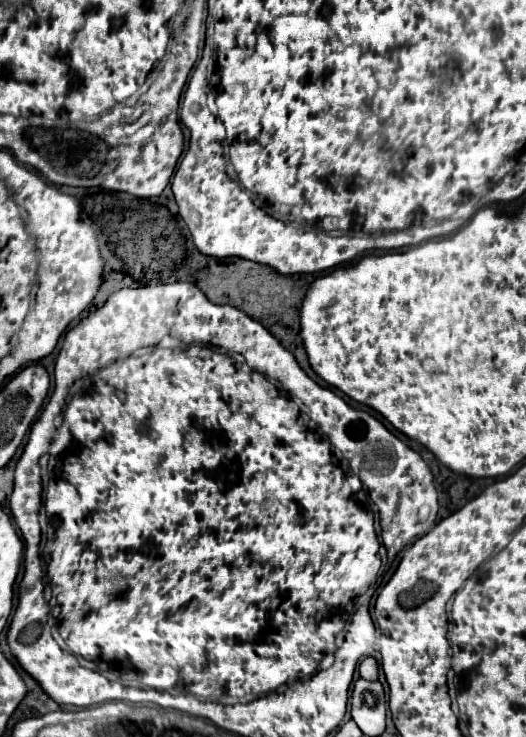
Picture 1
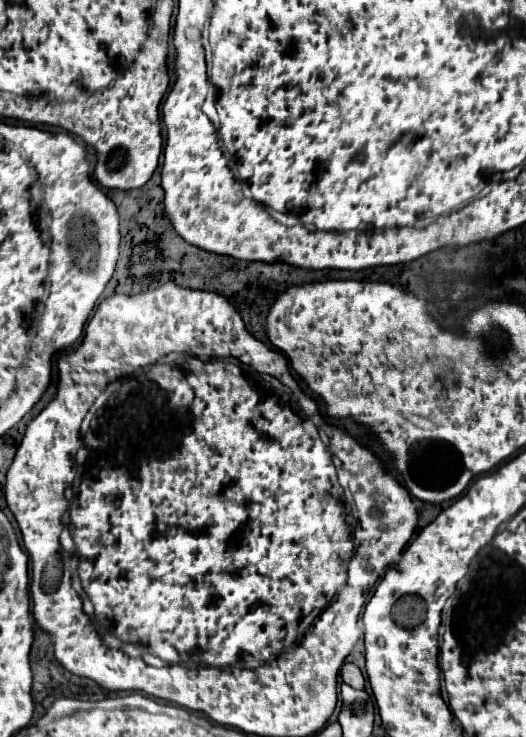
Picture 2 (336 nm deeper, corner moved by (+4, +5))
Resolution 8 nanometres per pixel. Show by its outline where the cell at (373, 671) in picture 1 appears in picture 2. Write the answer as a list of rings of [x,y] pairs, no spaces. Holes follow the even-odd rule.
[[[344,664],[342,666],[342,680],[358,690],[364,688],[364,676],[356,664]]]

